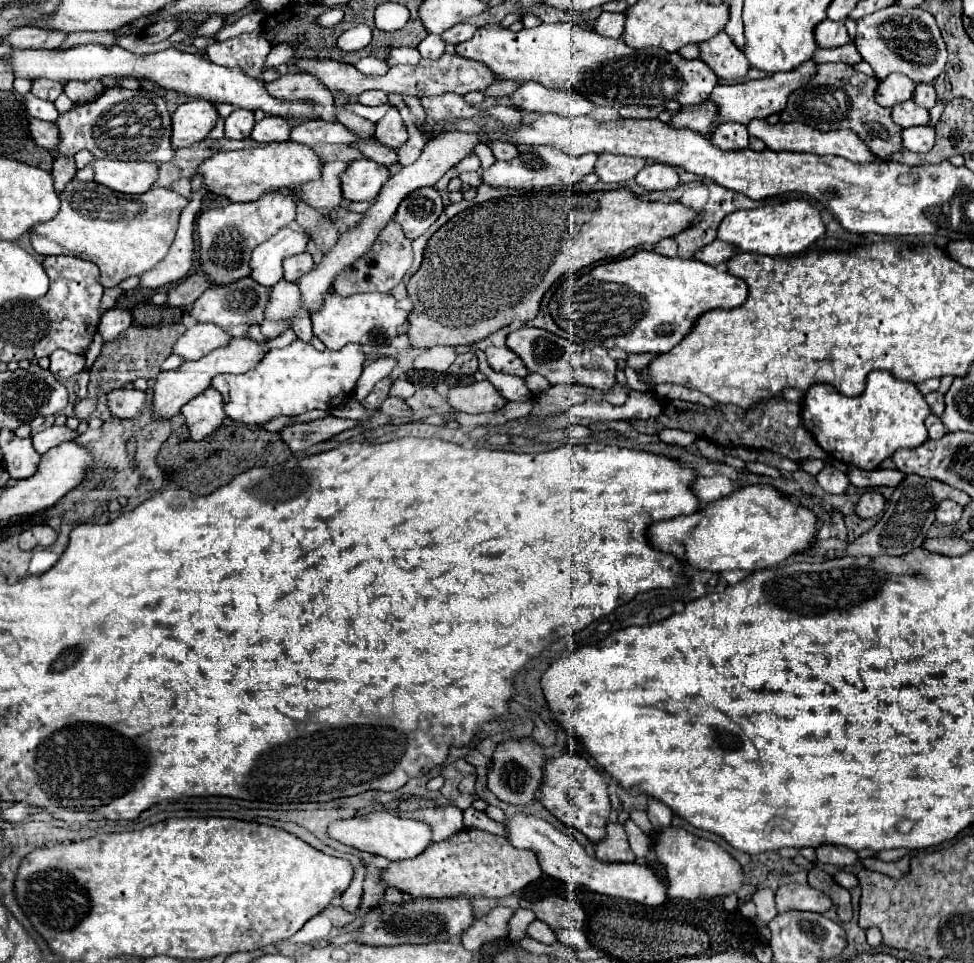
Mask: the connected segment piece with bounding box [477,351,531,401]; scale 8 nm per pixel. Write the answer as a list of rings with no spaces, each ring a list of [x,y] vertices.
[[[477,351],[477,357],[479,357],[479,371],[487,375],[487,379],[499,387],[499,393],[503,397],[507,397],[507,401],[527,401],[531,397],[531,391],[529,387],[523,383],[521,377],[515,377],[515,375],[505,375],[505,373],[497,373],[493,371],[487,361],[485,361],[485,355],[481,351]]]

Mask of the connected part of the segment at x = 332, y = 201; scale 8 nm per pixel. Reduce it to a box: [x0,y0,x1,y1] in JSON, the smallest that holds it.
[301,161,347,209]

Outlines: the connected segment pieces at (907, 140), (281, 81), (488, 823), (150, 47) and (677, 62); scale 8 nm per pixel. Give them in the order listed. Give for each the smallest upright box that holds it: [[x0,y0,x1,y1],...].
[[903,125,935,153],[267,69,333,115],[463,807,505,835],[117,35,175,53],[457,23,719,105]]

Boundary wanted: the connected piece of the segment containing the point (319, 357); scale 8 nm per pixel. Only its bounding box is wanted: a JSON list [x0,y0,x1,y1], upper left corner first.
[211,339,365,425]

